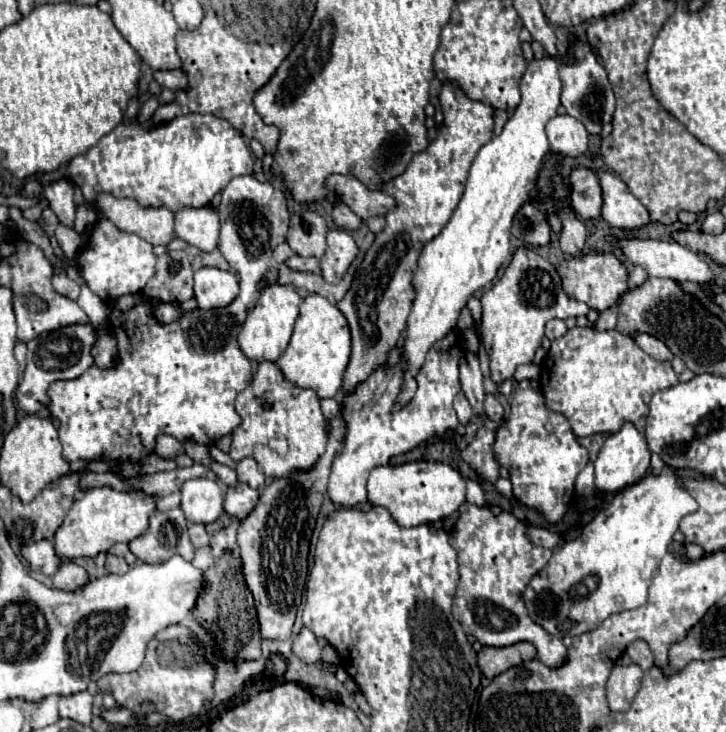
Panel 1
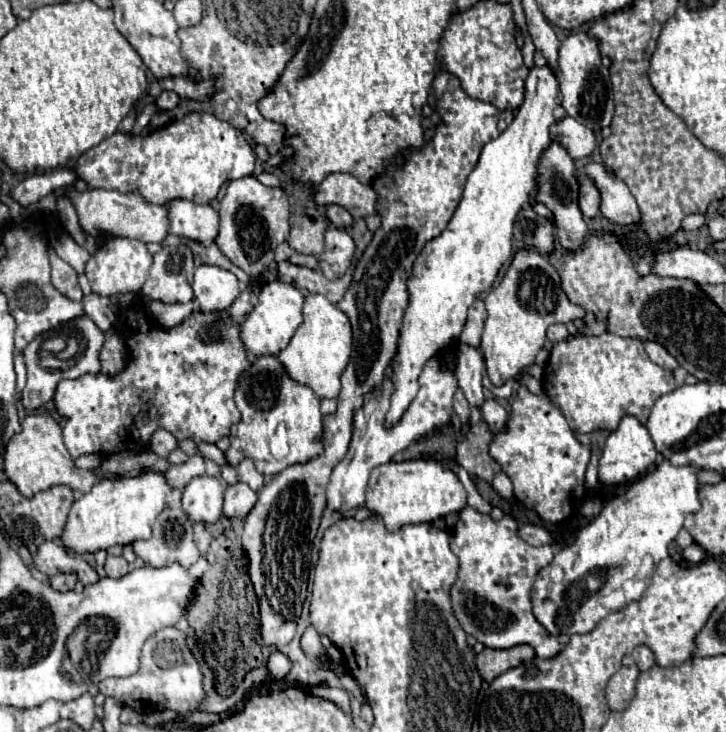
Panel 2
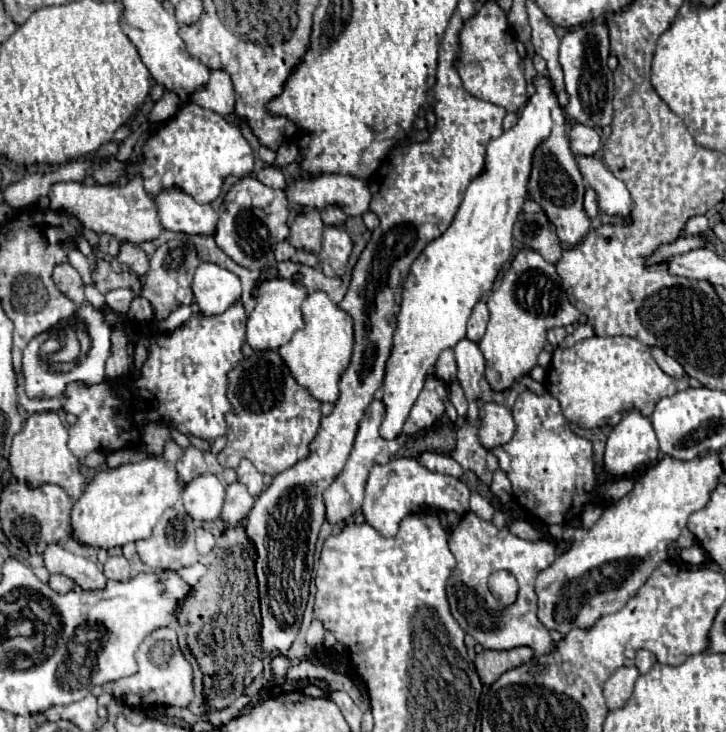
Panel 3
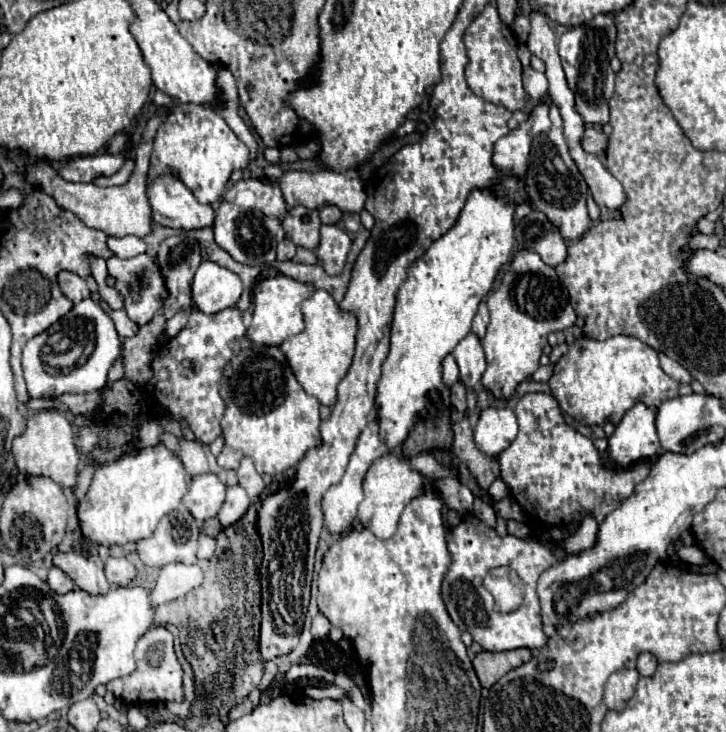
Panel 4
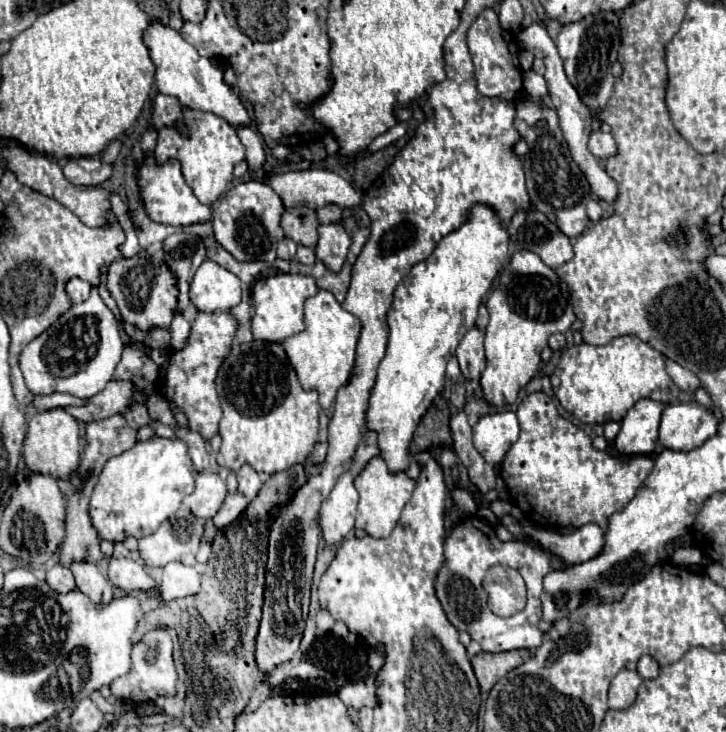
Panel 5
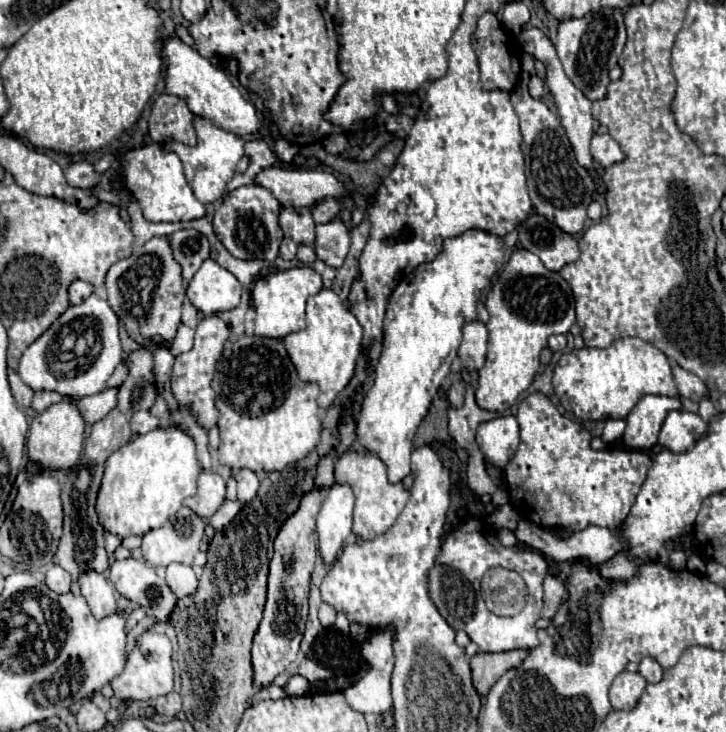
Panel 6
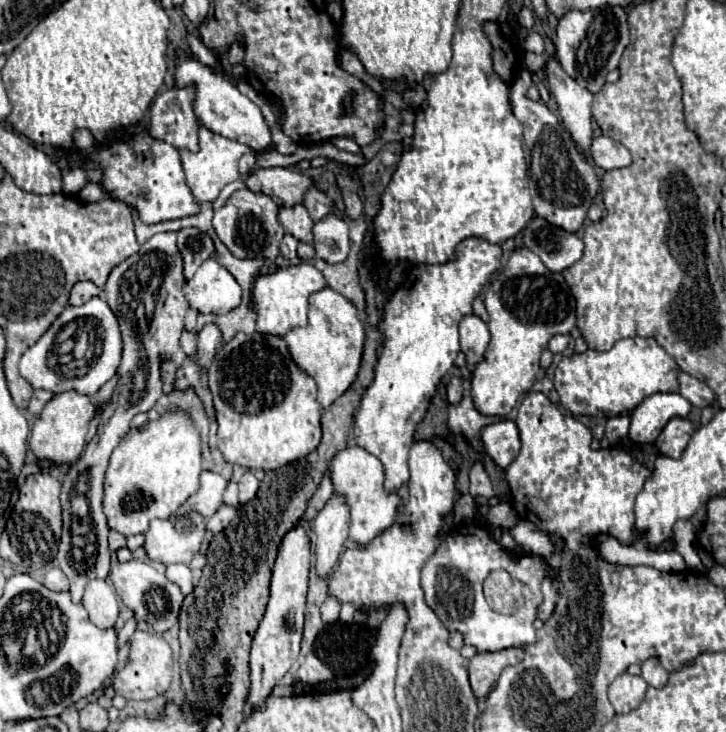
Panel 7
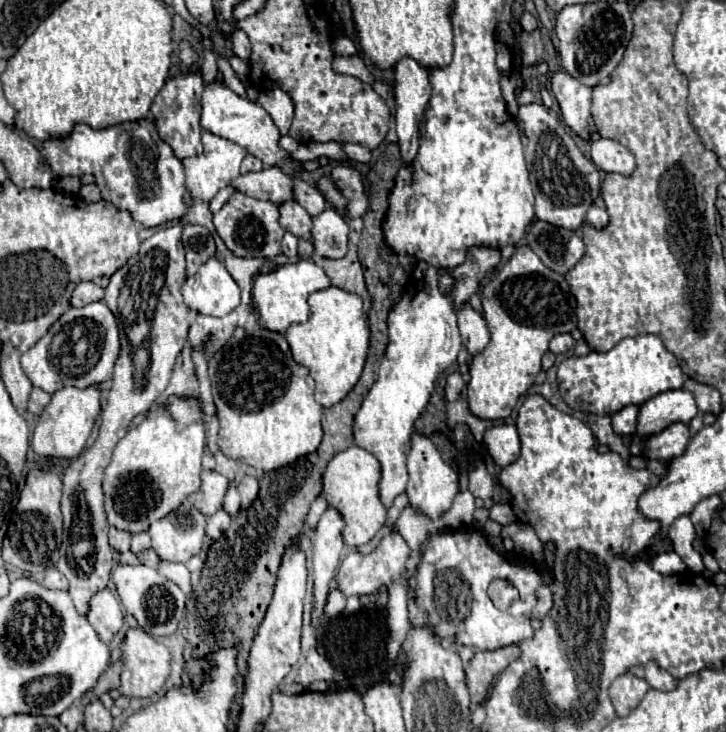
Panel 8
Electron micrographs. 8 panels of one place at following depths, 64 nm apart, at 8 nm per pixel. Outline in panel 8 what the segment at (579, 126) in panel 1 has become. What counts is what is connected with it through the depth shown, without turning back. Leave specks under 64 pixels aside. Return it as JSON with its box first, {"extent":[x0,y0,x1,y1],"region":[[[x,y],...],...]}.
{"extent":[590,138,636,176],"region":[[[600,138],[592,142],[590,154],[592,154],[594,164],[604,172],[616,172],[616,174],[630,176],[636,170],[636,160],[632,158],[632,152],[616,140]]]}

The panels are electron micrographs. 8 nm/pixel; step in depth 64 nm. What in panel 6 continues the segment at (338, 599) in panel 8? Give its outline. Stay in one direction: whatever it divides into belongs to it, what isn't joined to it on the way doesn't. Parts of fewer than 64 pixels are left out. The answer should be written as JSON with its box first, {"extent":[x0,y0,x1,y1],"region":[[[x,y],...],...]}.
{"extent":[318,604,336,626],"region":[[[322,604],[318,610],[318,618],[320,618],[322,626],[332,626],[336,620],[336,610],[330,604]]]}

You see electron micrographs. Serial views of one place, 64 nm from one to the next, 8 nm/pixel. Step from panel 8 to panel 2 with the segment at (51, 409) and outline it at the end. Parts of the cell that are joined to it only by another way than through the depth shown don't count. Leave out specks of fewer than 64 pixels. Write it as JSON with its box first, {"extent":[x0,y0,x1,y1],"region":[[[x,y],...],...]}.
{"extent":[4,414,100,496],"region":[[[30,414],[22,422],[22,432],[14,434],[6,446],[4,456],[4,472],[18,486],[18,490],[26,496],[32,496],[40,490],[46,490],[54,484],[68,486],[72,492],[86,494],[100,478],[88,470],[78,470],[74,466],[74,458],[68,454],[64,446],[62,428],[56,418],[50,414]]]}

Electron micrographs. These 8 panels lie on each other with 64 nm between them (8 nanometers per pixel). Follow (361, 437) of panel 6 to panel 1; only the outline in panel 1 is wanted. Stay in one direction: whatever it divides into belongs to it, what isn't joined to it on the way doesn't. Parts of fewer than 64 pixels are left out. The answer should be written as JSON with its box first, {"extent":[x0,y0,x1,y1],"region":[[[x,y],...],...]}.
{"extent":[394,56,560,410],"region":[[[546,56],[528,64],[528,70],[520,80],[520,106],[506,122],[502,134],[480,148],[470,168],[462,200],[456,206],[450,222],[420,252],[418,268],[412,280],[416,298],[406,320],[406,336],[402,344],[406,362],[404,386],[396,398],[394,410],[400,410],[404,402],[410,402],[414,398],[414,378],[420,372],[420,366],[424,364],[424,358],[432,344],[440,342],[440,338],[446,338],[450,332],[458,332],[458,318],[462,314],[462,308],[468,304],[476,290],[482,290],[496,278],[500,264],[504,264],[510,256],[512,218],[520,210],[520,206],[530,200],[530,192],[536,188],[542,160],[550,152],[544,128],[548,120],[556,116],[556,108],[560,106],[560,64],[560,56]]]}

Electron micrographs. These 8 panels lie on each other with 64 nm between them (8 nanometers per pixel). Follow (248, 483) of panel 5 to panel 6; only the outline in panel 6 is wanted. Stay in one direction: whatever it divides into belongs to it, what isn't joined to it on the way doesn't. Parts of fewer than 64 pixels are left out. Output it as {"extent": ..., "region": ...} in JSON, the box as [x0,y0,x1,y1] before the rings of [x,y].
{"extent":[236,470,258,504],"region":[[[240,470],[238,472],[238,476],[236,476],[236,482],[238,482],[238,500],[242,502],[242,504],[246,504],[246,502],[250,502],[254,496],[256,496],[256,492],[258,492],[258,478],[256,478],[256,474],[252,472],[252,470]]]}

